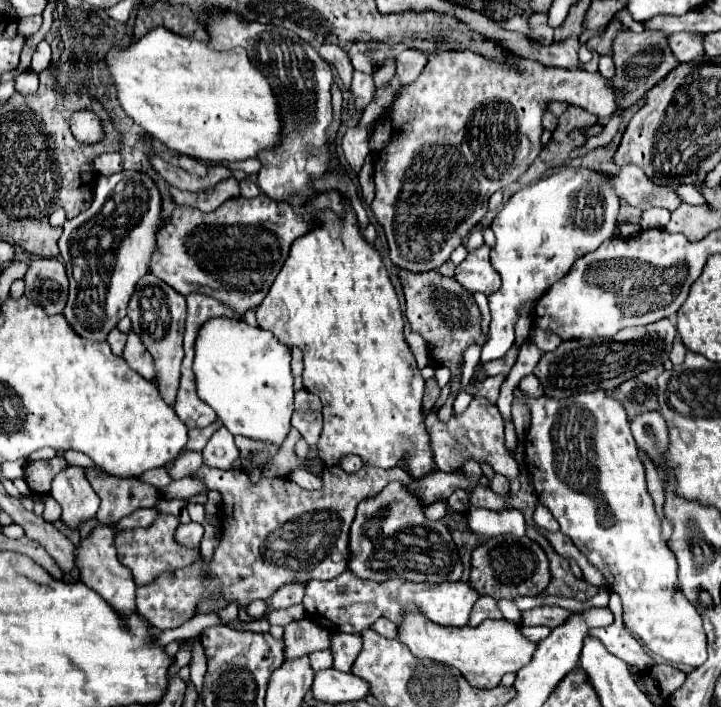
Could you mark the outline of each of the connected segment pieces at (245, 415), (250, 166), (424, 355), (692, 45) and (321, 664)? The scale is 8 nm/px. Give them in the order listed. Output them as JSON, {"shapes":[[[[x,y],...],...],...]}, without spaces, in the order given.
{"shapes":[[[[224,319],[208,321],[208,325],[202,325],[194,349],[196,349],[194,373],[196,373],[198,397],[216,411],[224,427],[232,435],[242,435],[254,441],[264,441],[280,447],[290,433],[292,427],[290,419],[294,413],[290,349],[286,345],[280,345],[276,337],[272,337],[272,333],[260,327],[248,327],[244,321],[224,321]]],[[[248,159],[248,161],[234,162],[231,170],[240,170],[248,173],[248,175],[252,175],[252,173],[260,171],[260,161],[258,159]]],[[[410,333],[410,335],[406,337],[406,341],[408,341],[408,345],[410,345],[410,349],[412,349],[414,357],[416,357],[418,367],[420,367],[420,369],[426,367],[426,365],[428,365],[428,343],[426,343],[418,333]]],[[[674,33],[668,37],[672,53],[682,63],[694,63],[704,55],[704,35],[694,33]]],[[[316,651],[316,653],[310,653],[308,657],[310,657],[310,663],[312,663],[312,669],[314,669],[314,671],[330,669],[332,663],[334,663],[330,651]]]]}

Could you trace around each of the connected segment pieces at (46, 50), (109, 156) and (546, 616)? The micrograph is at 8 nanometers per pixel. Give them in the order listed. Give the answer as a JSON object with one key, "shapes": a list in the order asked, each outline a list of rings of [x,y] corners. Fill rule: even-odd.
{"shapes":[[[[42,41],[42,43],[38,45],[38,49],[34,51],[32,71],[34,71],[34,73],[42,73],[48,65],[50,65],[50,45],[48,45],[46,41]]],[[[104,153],[94,161],[94,171],[98,175],[114,175],[122,169],[122,155],[120,153]]],[[[536,607],[530,611],[524,611],[524,625],[546,625],[546,627],[558,627],[566,623],[566,619],[572,615],[572,611],[562,607]]]]}

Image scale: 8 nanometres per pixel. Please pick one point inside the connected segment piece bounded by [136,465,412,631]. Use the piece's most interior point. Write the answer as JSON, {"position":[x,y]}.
{"position":[273,532]}

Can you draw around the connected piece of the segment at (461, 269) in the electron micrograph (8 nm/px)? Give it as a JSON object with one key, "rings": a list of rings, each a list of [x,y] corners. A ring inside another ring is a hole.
{"rings":[[[482,245],[456,267],[454,279],[470,293],[490,295],[500,289],[500,275],[490,265],[490,247]]]}

